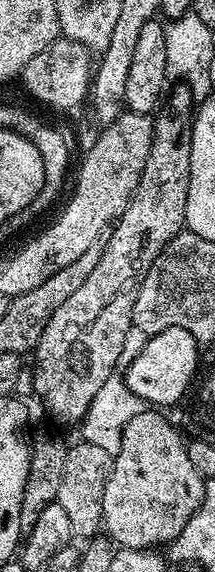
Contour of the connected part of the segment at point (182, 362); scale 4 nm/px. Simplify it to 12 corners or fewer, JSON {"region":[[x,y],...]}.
{"region":[[187,328],[144,339],[123,377],[153,408],[189,390],[199,343]]}

